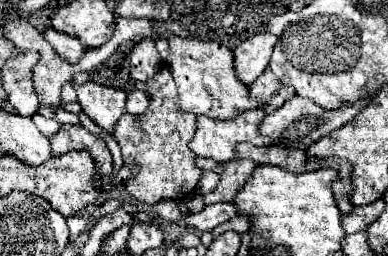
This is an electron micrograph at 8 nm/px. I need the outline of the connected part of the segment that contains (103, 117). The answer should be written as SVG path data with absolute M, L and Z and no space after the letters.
M72 83L78 93L78 103L82 111L108 135L114 133L114 125L126 113L126 91L110 89L98 83Z

